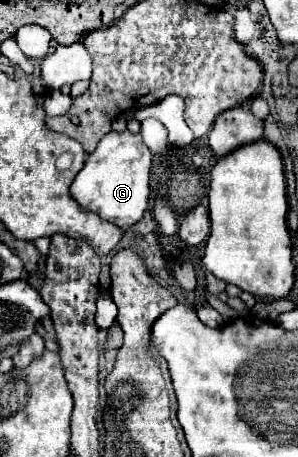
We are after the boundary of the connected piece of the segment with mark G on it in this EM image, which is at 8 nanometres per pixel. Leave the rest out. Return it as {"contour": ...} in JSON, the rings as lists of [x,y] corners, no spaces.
{"contour":[[[111,131],[107,133],[97,149],[87,157],[85,167],[77,173],[75,181],[71,183],[73,199],[97,213],[101,219],[111,221],[121,229],[129,229],[135,225],[149,203],[149,169],[151,169],[151,151],[141,141],[141,135],[131,131]]]}

